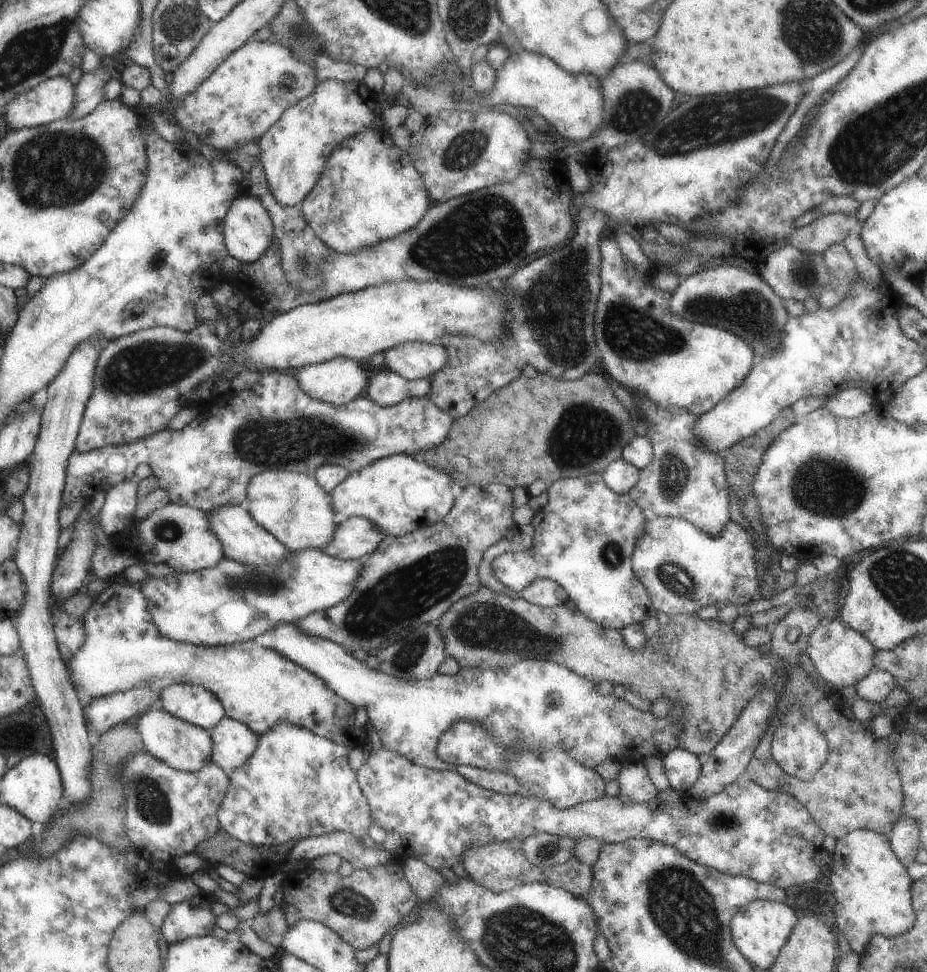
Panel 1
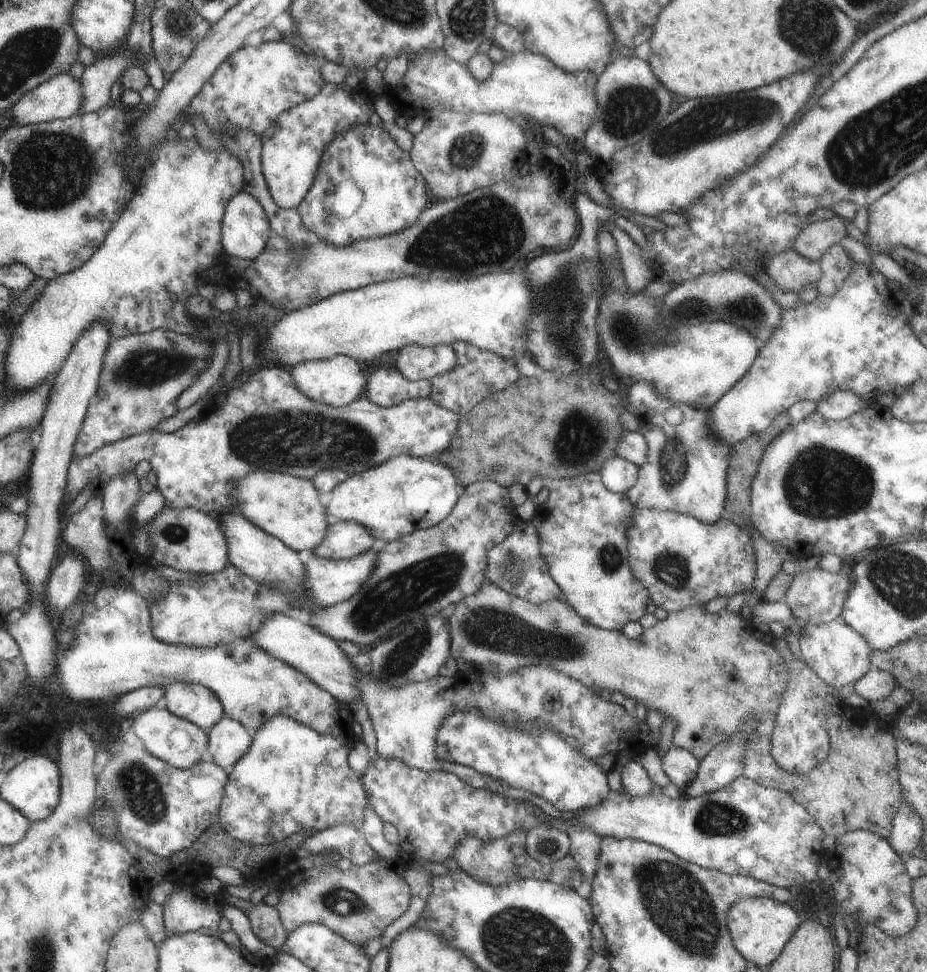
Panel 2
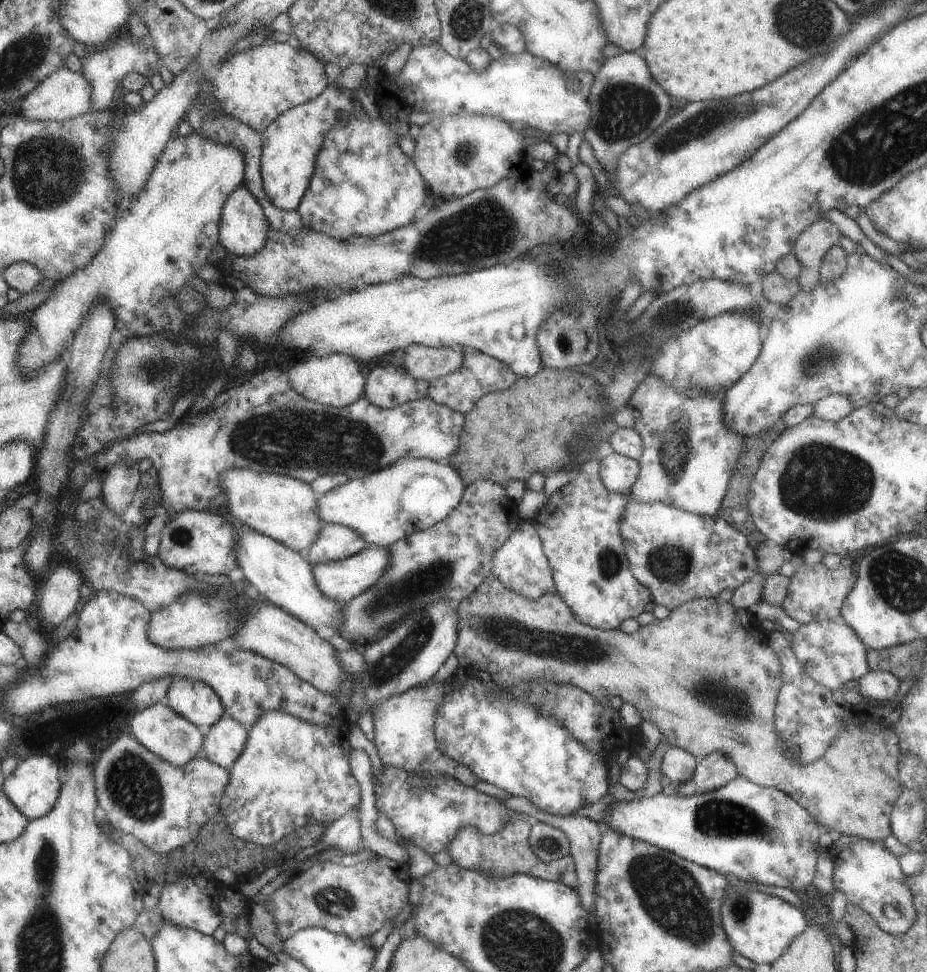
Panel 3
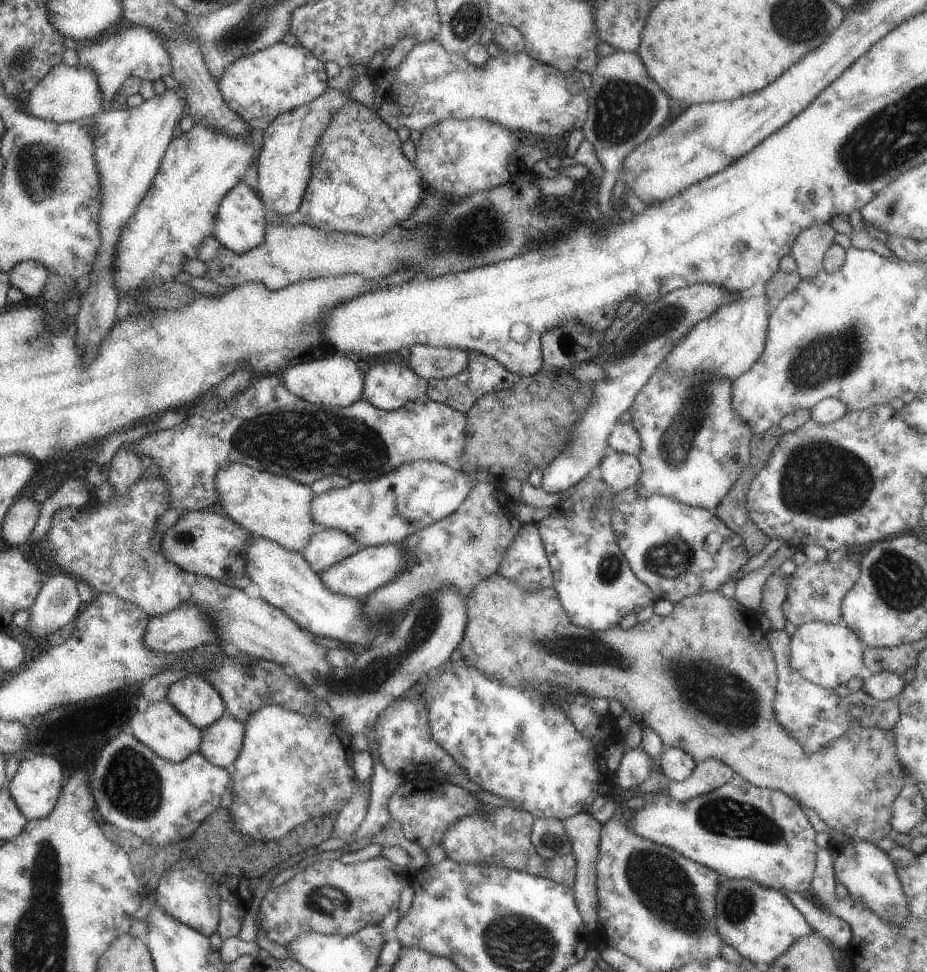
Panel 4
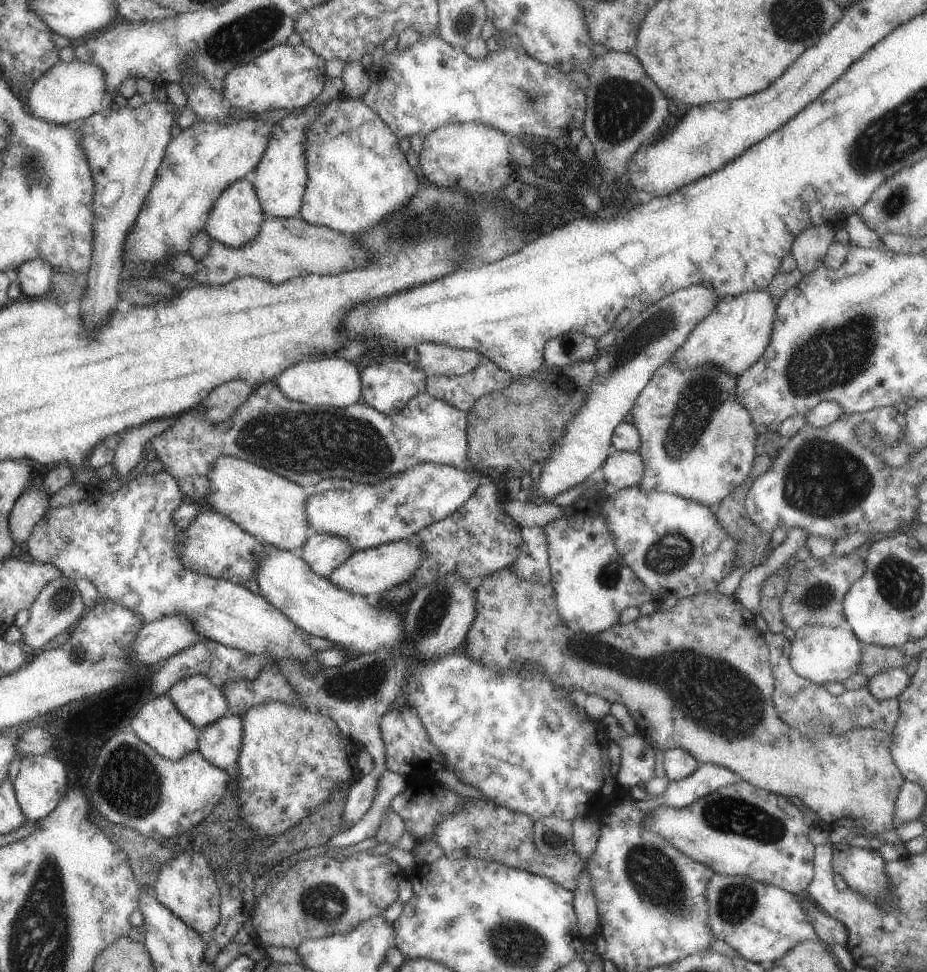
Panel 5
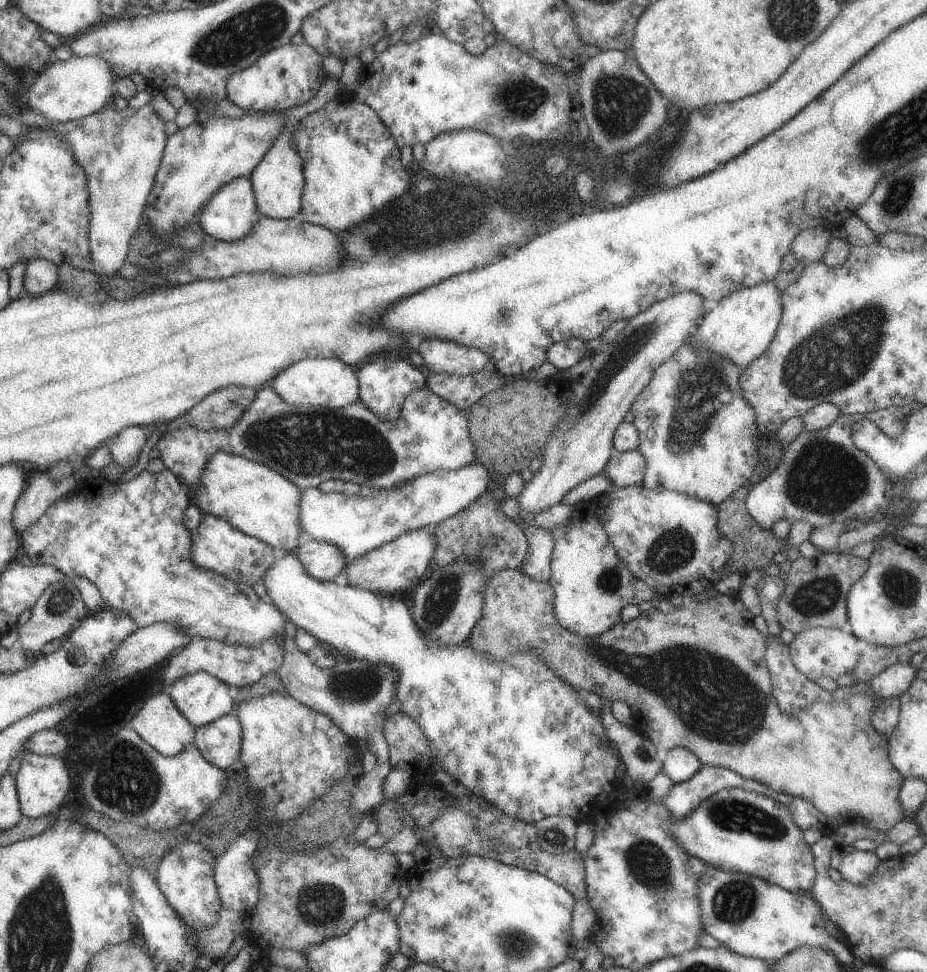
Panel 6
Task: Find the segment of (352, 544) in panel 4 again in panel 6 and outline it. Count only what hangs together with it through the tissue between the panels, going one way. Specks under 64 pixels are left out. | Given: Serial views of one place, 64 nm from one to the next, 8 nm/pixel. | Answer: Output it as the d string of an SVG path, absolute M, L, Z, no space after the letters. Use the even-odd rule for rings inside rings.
M303 539L294 550L297 560L303 564L305 572L315 580L332 581L346 564L343 554L335 544Z

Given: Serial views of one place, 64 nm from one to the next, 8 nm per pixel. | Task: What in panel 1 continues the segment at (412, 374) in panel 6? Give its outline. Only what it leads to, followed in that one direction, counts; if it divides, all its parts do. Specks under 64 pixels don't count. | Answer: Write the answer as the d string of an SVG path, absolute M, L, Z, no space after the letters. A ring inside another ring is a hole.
M378 368L369 374L363 394L379 406L391 406L400 400L411 397L425 397L429 392L430 382L427 377L404 379L387 368Z

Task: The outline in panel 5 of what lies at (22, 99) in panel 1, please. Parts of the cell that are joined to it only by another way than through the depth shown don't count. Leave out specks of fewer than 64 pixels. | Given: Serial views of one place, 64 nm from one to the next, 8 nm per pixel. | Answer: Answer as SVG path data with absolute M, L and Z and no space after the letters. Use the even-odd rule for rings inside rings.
M77 59L71 62L57 61L29 88L25 108L29 109L29 114L35 118L55 125L66 125L100 111L103 98L105 98L103 70L97 64Z

